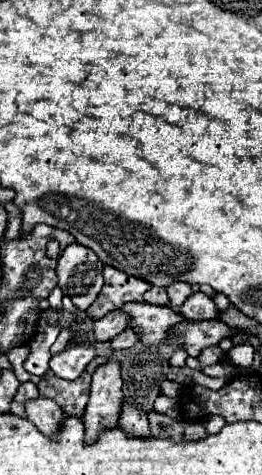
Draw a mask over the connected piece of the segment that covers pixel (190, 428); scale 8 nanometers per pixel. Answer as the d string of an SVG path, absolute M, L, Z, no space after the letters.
M194 420L184 422L184 438L198 440L198 438L204 438L204 436L206 436L206 430L200 422L194 422Z

